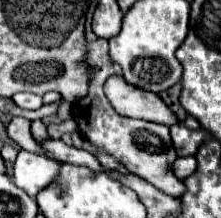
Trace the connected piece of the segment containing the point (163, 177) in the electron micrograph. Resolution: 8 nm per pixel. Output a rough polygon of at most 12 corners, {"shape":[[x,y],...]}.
{"shape":[[106,39],[88,43],[88,95],[72,117],[98,149],[180,199],[168,127],[122,117],[102,91],[122,75]]}

